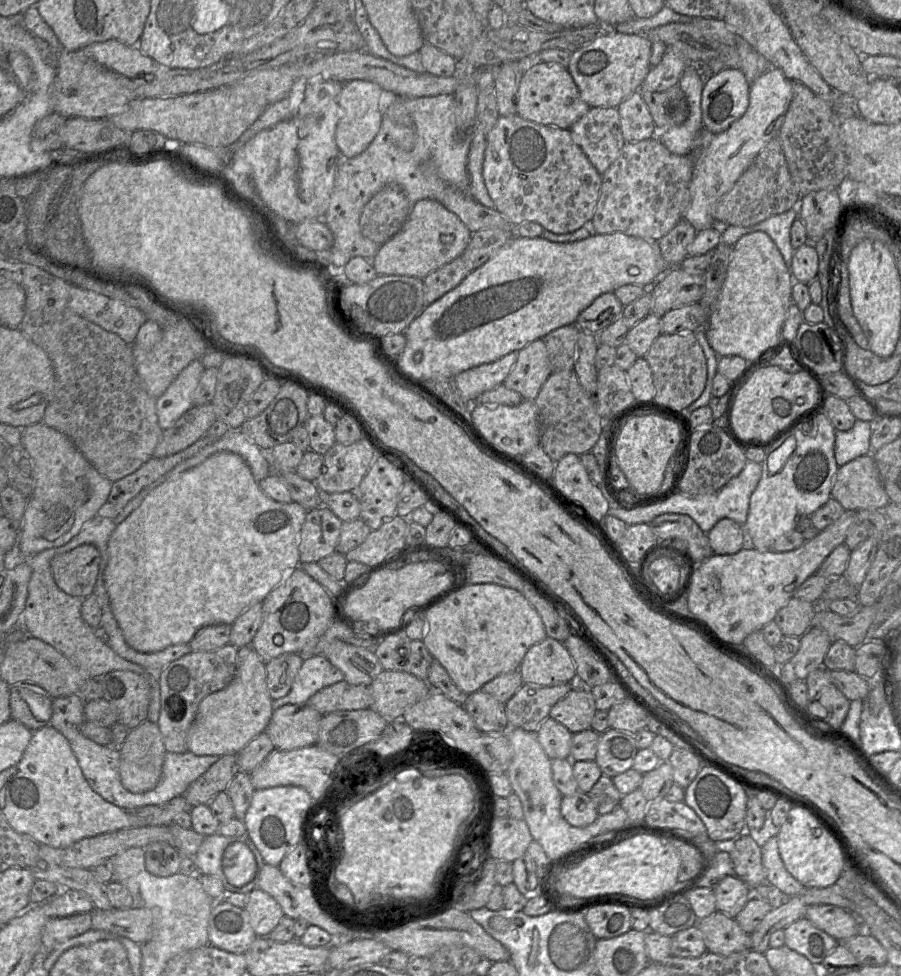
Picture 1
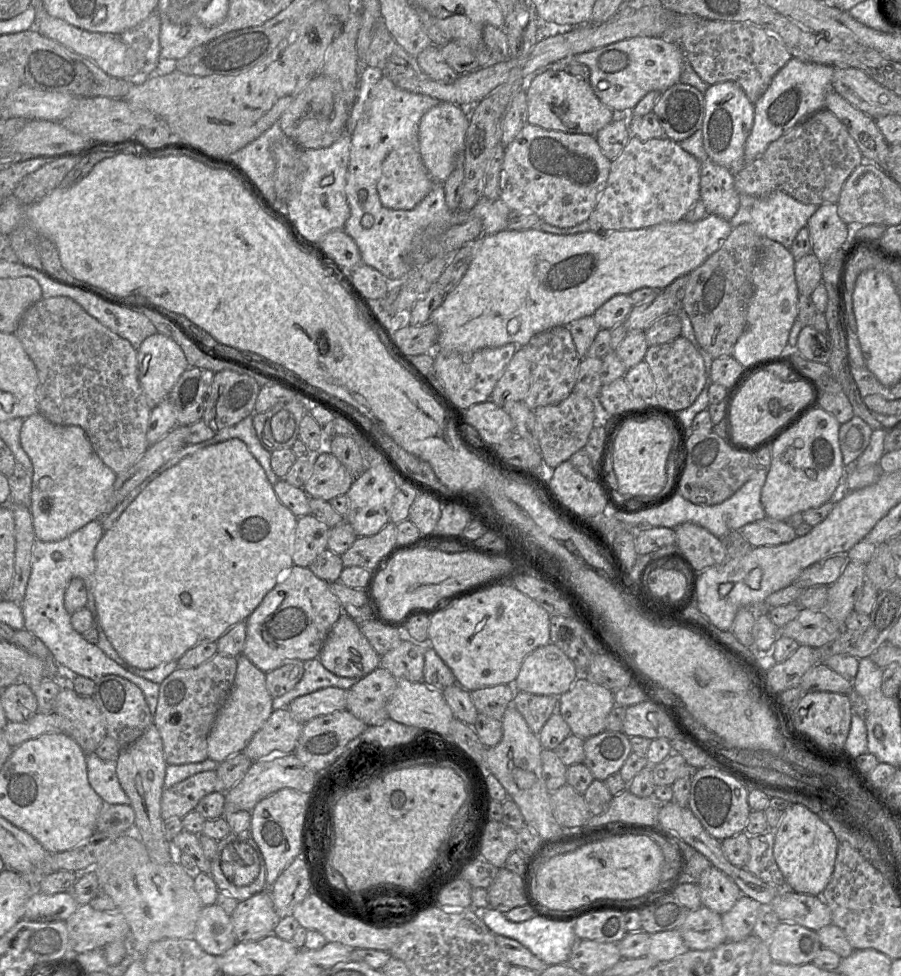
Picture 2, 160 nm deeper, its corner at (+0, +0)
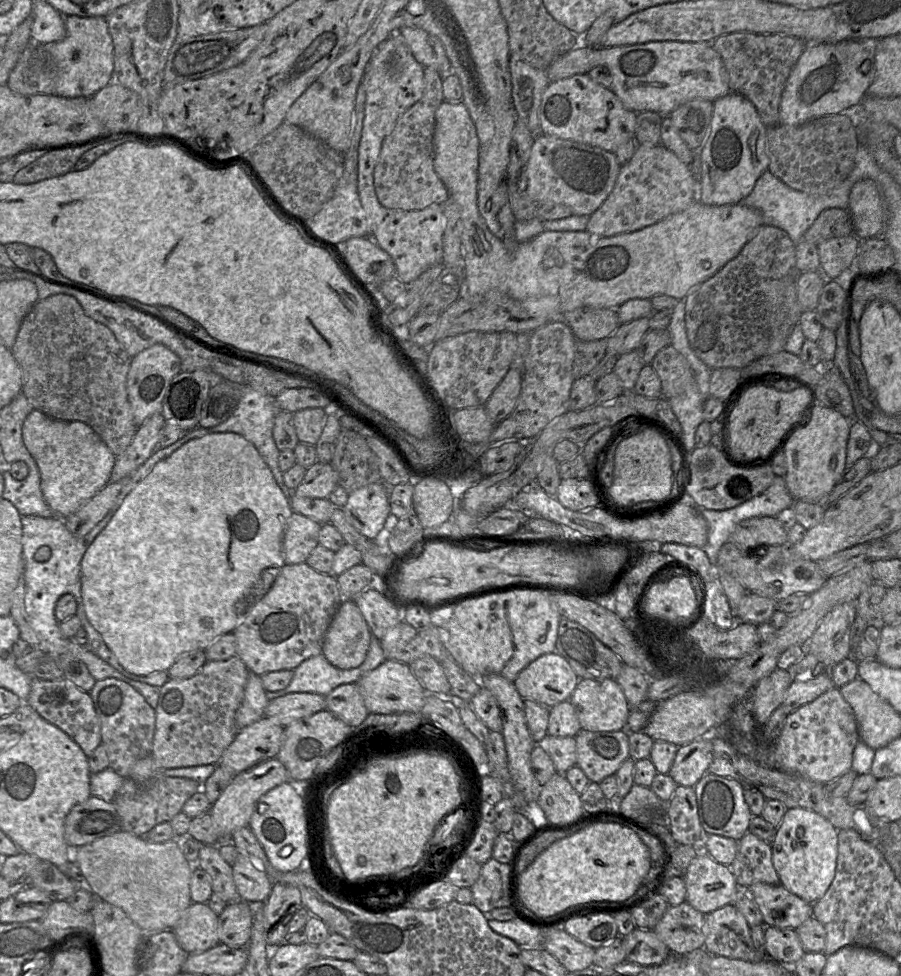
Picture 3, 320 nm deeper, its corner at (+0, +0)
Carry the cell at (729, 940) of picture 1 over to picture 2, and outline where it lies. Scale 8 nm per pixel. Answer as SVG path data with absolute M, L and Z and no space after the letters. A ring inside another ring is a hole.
M705 906L689 910L677 930L690 950L710 950L727 941L721 915Z

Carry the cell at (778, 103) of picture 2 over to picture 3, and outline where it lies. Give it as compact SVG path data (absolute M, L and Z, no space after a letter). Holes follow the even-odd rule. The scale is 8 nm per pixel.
M878 39L808 44L793 67L780 102L780 124L801 125L812 119L846 112L859 105L875 77Z

